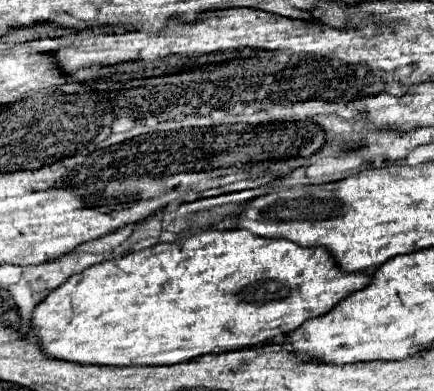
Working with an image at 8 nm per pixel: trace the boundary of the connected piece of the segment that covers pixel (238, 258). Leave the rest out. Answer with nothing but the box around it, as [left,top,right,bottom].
[32,229,372,367]

